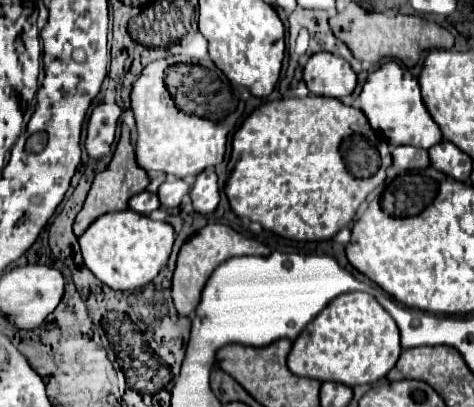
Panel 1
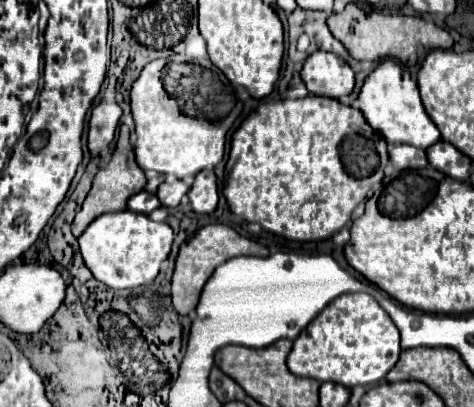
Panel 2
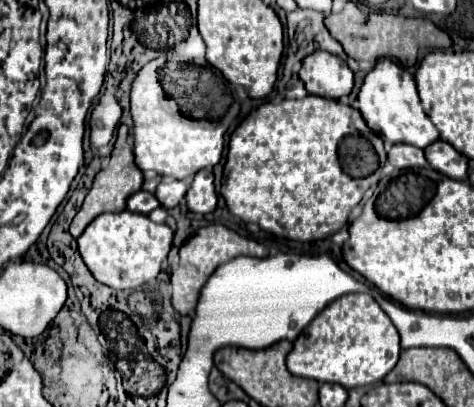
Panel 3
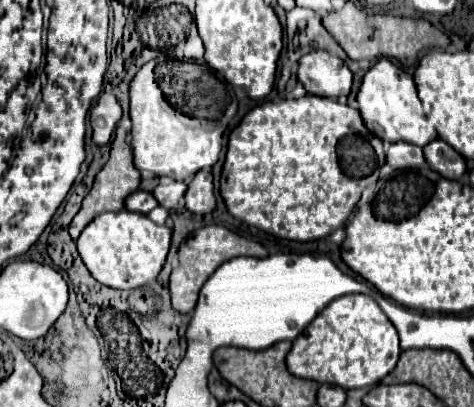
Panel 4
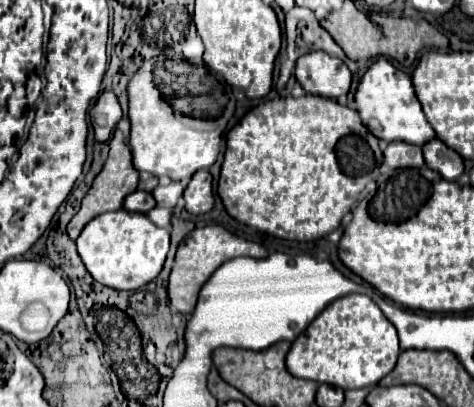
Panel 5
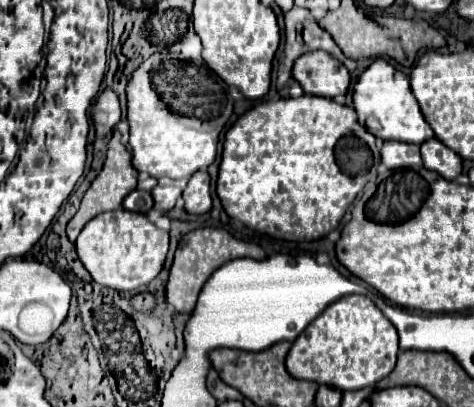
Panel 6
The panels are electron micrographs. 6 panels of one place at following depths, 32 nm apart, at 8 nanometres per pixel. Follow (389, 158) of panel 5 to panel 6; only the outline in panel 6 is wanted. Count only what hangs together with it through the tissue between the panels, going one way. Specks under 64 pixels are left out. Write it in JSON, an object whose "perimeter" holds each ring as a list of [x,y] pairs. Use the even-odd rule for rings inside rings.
{"perimeter":[[[396,140],[384,142],[384,146],[380,150],[380,156],[382,156],[382,164],[390,170],[416,168],[416,166],[422,164],[420,146],[406,144],[406,142],[396,142]]]}

